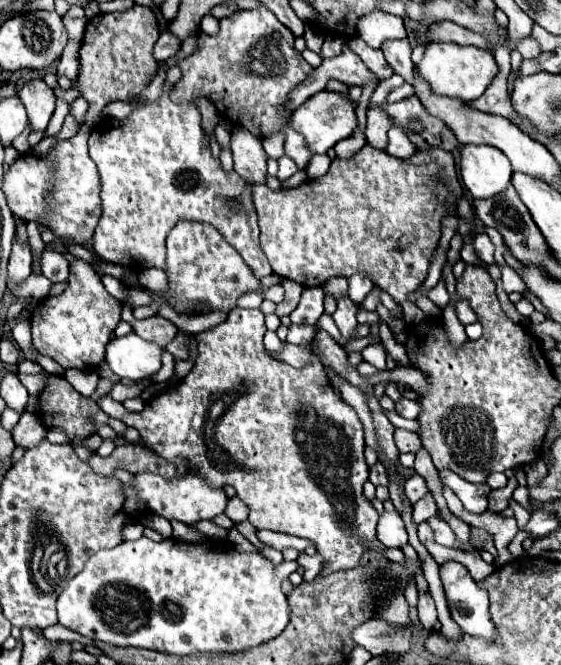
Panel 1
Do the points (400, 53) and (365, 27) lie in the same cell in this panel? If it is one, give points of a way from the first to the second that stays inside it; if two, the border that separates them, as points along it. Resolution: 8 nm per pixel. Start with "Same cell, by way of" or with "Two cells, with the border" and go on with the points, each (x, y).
Two cells, with the border (380, 48), (384, 41), (390, 39), (405, 39), (409, 37)

